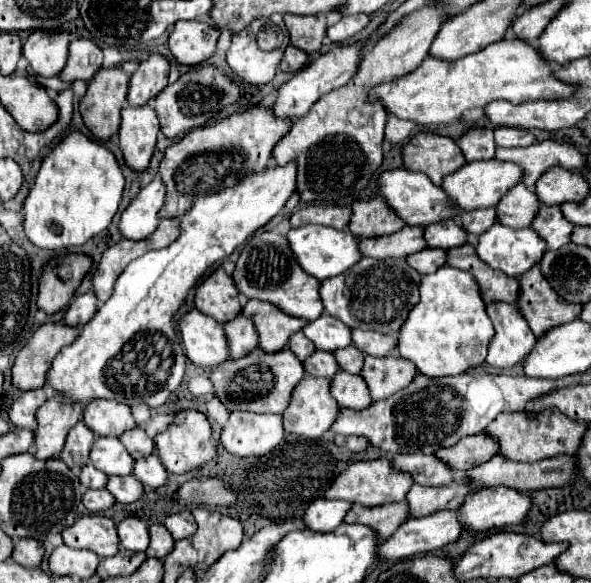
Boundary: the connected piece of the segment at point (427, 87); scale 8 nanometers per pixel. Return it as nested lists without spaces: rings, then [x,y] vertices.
[[[506,37],[454,63],[428,55],[416,71],[370,89],[370,101],[382,101],[384,109],[398,119],[408,119],[416,125],[428,125],[450,123],[464,111],[484,107],[496,99],[522,105],[526,101],[566,99],[572,93],[574,89],[570,85],[552,77],[552,69],[544,63],[538,49],[516,37]]]

